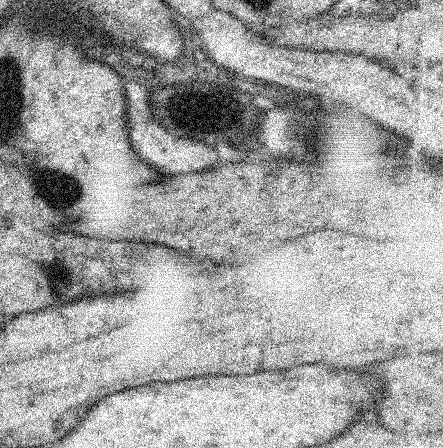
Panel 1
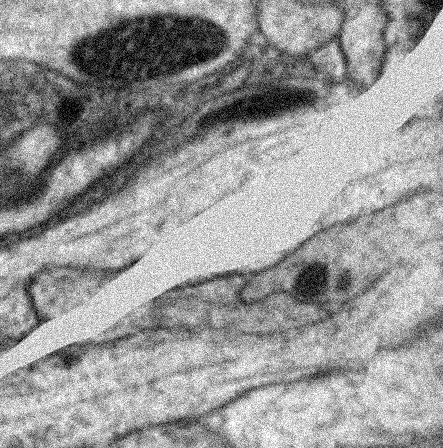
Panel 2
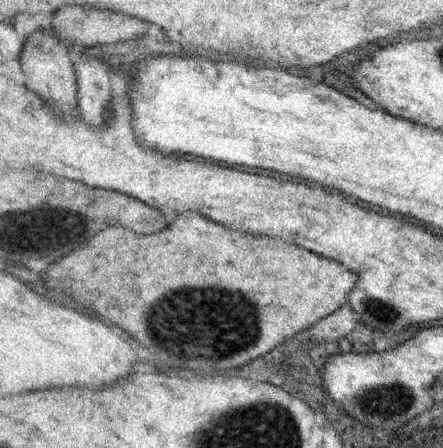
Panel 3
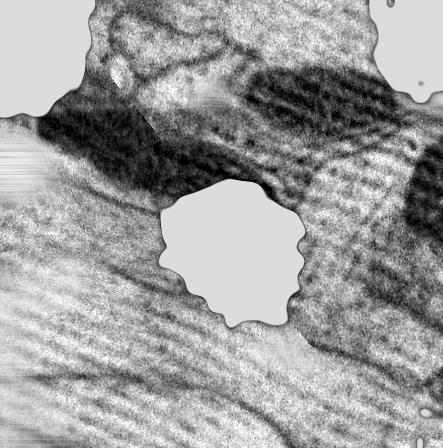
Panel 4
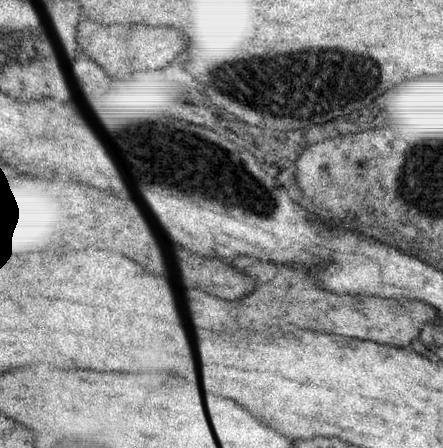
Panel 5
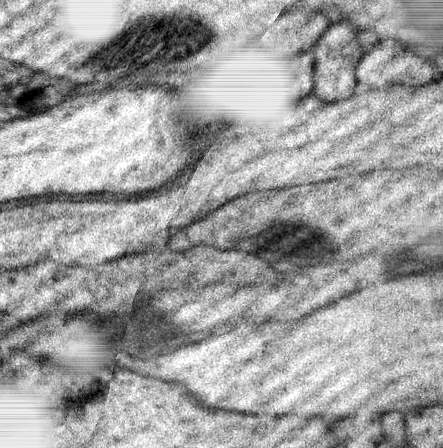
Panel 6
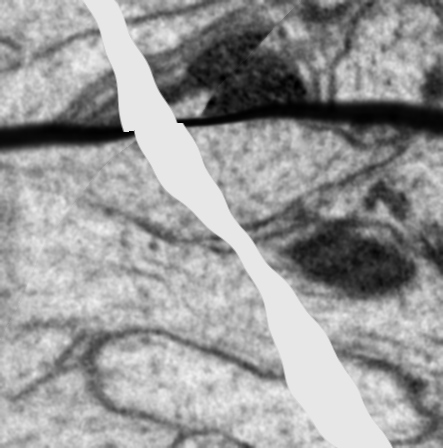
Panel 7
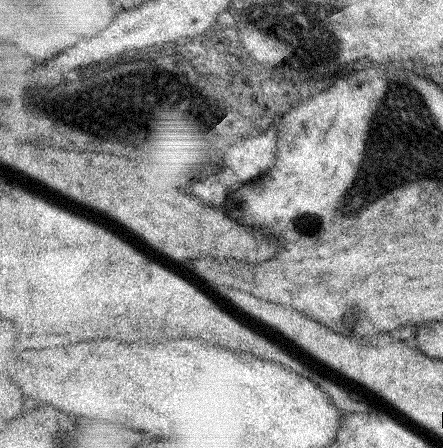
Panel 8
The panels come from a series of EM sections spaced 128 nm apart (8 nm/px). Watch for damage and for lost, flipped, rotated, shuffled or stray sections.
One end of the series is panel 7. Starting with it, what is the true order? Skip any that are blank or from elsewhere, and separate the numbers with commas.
7, 1, 8, 4, 5, 2, 6, 3

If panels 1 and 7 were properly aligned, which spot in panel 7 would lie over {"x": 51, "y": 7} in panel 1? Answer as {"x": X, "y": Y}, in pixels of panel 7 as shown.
{"x": 397, "y": 14}

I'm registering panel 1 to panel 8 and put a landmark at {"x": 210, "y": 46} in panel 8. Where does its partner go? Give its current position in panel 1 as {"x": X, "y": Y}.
{"x": 220, "y": 71}

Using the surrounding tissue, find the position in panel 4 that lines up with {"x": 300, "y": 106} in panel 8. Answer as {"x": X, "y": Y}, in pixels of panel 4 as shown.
{"x": 345, "y": 146}

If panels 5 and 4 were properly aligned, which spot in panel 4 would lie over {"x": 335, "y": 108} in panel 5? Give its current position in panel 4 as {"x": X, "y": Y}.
{"x": 350, "y": 130}

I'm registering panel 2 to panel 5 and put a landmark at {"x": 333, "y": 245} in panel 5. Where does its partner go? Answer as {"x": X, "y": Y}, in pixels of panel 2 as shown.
{"x": 104, "y": 212}

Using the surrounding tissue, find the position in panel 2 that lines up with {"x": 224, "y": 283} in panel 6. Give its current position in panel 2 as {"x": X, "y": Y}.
{"x": 309, "y": 327}

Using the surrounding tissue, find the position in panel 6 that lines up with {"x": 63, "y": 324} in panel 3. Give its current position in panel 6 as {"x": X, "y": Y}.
{"x": 295, "y": 337}

